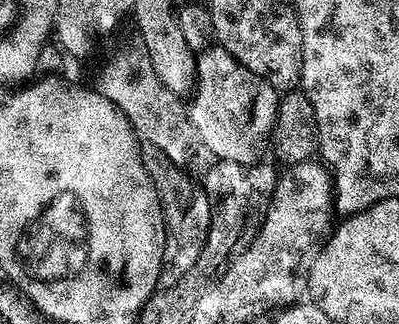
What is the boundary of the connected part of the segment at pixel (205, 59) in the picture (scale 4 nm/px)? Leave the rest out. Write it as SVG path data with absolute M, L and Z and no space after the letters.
M211 46L197 56L195 91L188 105L196 139L217 160L256 164L271 144L279 93L259 74L251 74L226 48Z

